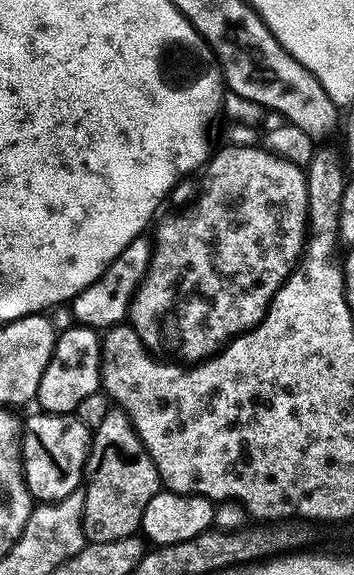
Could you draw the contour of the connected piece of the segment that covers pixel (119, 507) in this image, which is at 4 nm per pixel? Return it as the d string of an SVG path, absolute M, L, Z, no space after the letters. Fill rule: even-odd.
M113 406L102 418L102 426L98 426L91 433L88 462L84 466L84 538L93 544L124 540L128 536L136 536L140 532L142 514L146 514L146 505L150 498L162 490L160 475L132 424L131 417L119 406Z

